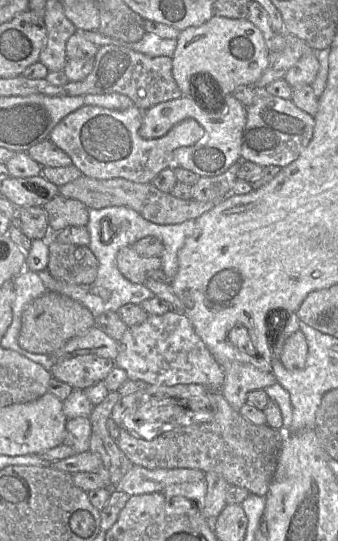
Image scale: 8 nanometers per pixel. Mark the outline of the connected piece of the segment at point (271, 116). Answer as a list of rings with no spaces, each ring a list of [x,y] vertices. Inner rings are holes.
[[[259,92],[253,103],[246,107],[246,123],[242,132],[242,161],[254,162],[261,167],[281,168],[295,161],[313,137],[315,119],[298,108],[291,99],[283,99]]]

